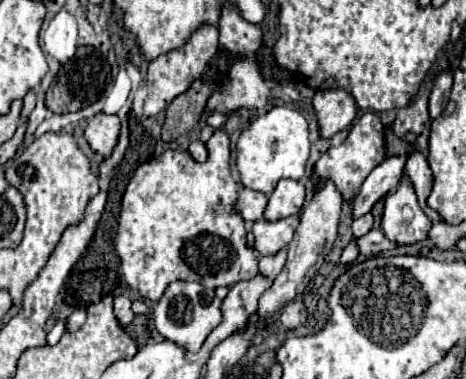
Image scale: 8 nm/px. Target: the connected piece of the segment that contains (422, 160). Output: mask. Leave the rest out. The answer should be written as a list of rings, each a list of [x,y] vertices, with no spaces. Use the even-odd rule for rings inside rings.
[[[408,133],[406,140],[414,147],[414,151],[410,153],[408,161],[406,161],[406,173],[418,193],[418,201],[420,201],[420,207],[422,210],[432,219],[433,222],[443,221],[439,213],[427,206],[426,197],[430,193],[430,187],[432,187],[432,171],[426,163],[426,157],[416,149],[416,135],[415,133]]]

